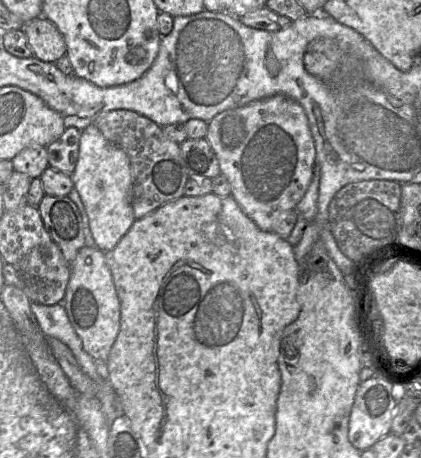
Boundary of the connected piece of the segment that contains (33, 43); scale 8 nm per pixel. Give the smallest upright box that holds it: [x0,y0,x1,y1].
[23,17,66,63]

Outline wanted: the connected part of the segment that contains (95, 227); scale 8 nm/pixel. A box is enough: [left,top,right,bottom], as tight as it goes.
[71,124,136,252]

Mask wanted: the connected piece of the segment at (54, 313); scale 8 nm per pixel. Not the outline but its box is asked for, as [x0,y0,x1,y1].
[31,302,106,385]

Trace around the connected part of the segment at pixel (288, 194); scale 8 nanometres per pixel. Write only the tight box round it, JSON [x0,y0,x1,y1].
[206,95,316,231]

